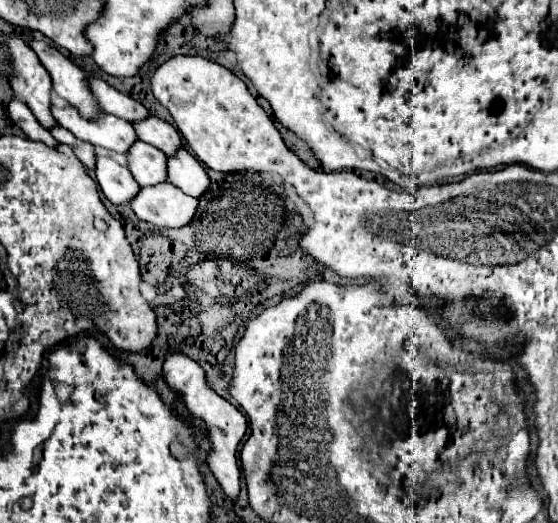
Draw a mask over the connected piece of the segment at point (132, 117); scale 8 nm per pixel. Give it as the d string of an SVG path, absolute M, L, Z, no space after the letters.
M91 77L89 79L89 87L93 91L93 95L97 97L97 103L99 107L109 113L109 115L115 115L115 117L121 117L129 123L137 123L137 121L143 121L149 117L147 109L137 103L135 99L131 99L129 95L123 95L119 93L117 89L113 89L111 85L107 85L105 81L97 79L97 77Z

